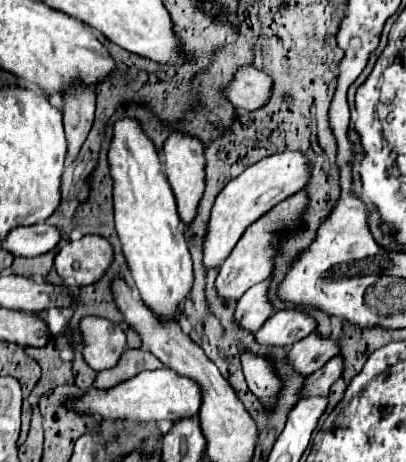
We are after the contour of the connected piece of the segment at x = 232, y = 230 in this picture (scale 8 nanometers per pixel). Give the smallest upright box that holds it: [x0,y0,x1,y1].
[202,151,310,269]

